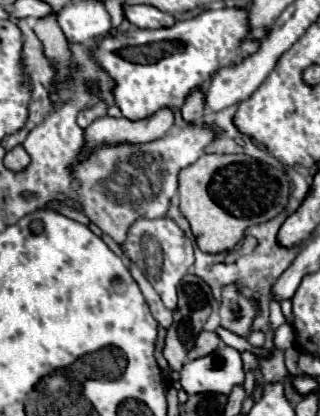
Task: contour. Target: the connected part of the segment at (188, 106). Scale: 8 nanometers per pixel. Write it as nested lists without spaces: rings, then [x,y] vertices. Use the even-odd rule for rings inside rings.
[[[200,90],[192,92],[192,96],[188,96],[186,104],[182,106],[182,118],[186,122],[196,122],[204,116],[204,94]]]

